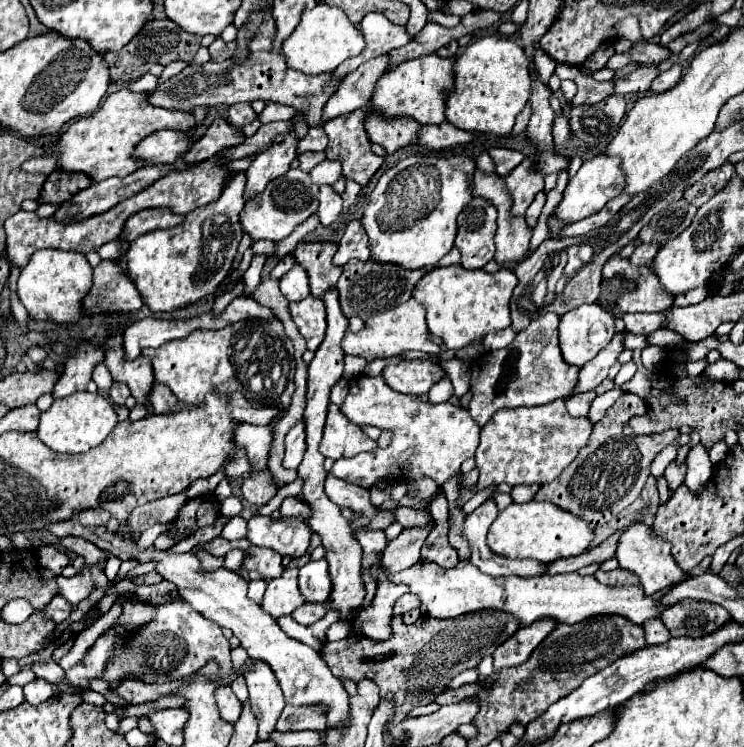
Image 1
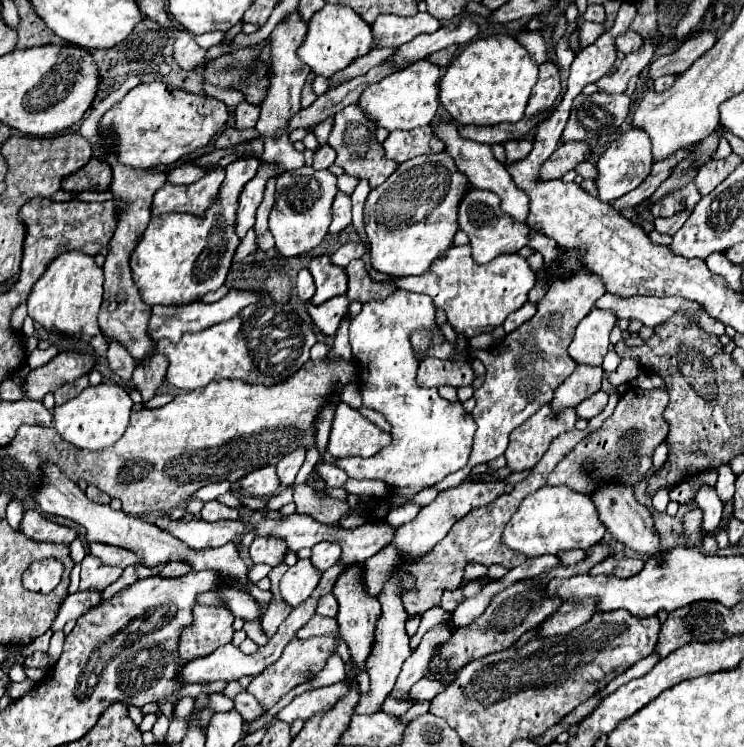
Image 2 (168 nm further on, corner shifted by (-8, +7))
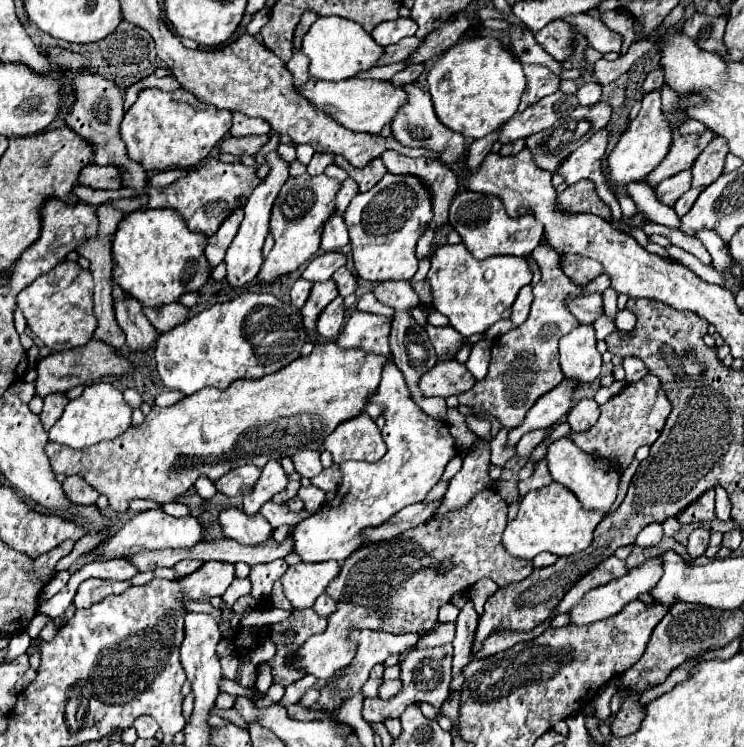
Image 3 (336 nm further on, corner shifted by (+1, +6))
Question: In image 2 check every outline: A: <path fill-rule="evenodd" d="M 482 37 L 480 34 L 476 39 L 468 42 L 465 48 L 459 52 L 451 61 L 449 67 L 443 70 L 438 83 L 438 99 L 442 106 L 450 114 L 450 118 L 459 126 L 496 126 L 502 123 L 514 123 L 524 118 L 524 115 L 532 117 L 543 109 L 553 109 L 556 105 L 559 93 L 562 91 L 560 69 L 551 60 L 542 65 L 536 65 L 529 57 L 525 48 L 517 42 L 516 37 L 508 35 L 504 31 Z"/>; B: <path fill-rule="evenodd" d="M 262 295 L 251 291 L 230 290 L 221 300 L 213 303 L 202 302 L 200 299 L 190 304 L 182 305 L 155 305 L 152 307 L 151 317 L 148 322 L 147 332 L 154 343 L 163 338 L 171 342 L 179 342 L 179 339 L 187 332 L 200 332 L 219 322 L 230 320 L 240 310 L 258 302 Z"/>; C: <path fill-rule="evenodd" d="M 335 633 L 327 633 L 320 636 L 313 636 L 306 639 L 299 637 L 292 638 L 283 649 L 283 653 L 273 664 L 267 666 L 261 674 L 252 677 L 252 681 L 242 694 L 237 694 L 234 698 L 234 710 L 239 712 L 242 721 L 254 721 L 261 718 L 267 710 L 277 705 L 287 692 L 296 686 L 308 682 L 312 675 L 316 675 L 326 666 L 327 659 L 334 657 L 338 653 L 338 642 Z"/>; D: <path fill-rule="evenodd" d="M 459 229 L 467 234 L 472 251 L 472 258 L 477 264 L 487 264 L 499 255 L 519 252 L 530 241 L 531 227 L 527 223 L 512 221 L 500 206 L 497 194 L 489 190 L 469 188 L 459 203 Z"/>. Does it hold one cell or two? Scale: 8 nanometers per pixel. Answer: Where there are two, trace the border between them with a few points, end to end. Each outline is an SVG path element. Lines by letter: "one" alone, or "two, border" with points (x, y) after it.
A: two, border (538, 65), (537, 80), (528, 97), (524, 110), (525, 114)
B: one
C: two, border (245, 691), (250, 693), (266, 710)
D: one

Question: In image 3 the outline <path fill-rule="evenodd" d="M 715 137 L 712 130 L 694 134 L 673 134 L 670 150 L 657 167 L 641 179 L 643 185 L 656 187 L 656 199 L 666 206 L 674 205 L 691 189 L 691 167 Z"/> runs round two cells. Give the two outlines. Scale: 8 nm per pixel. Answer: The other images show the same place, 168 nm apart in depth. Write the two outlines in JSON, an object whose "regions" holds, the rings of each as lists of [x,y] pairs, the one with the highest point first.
{"regions":[[[[712,130],[691,135],[673,134],[670,150],[667,151],[658,166],[646,175],[645,179],[641,179],[641,182],[643,185],[653,188],[664,179],[677,175],[680,171],[691,170],[692,164],[710,144],[713,137],[715,137],[715,133]]],[[[691,170],[680,171],[677,175],[672,175],[664,179],[656,187],[656,199],[666,206],[674,205],[691,189]]]]}

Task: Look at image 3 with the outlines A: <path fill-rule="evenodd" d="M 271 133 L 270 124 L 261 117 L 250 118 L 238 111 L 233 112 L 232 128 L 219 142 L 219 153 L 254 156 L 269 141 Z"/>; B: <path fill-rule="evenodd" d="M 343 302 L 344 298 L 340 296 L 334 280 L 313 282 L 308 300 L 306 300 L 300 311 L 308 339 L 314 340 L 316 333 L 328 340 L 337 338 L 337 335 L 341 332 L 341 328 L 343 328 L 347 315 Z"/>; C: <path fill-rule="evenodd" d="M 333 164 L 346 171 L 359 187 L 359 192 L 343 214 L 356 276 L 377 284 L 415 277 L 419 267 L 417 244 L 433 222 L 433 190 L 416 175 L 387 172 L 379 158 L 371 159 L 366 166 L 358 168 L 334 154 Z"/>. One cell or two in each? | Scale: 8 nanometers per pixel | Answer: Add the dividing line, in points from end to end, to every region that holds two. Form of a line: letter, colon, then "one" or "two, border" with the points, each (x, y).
A: two, border (269, 134), (249, 134), (229, 135)
B: two, border (338, 293), (317, 315), (314, 323), (314, 329), (317, 332)
C: two, border (387, 172), (369, 189), (359, 192)

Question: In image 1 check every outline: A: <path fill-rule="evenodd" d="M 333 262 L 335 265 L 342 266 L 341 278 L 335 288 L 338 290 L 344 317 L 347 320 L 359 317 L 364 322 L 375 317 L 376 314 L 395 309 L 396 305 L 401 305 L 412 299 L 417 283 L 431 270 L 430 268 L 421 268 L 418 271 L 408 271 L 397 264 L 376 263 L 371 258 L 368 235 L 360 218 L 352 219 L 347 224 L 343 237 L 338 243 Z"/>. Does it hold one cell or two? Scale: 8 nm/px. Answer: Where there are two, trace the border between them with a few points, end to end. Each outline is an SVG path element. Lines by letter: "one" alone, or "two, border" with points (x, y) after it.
A: two, border (370, 258), (365, 260), (351, 259), (341, 265)

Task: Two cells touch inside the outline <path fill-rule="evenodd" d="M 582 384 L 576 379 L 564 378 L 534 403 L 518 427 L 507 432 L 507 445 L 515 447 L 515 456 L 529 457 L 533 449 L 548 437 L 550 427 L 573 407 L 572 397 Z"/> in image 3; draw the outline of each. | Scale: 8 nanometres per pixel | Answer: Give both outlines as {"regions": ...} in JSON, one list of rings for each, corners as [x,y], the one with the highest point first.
{"regions":[[[[564,378],[554,389],[542,395],[528,411],[524,421],[507,432],[507,445],[515,447],[520,438],[529,431],[549,429],[555,425],[573,407],[572,397],[582,384],[576,379]]],[[[539,429],[537,431],[529,431],[520,438],[515,446],[515,456],[529,457],[533,453],[533,449],[548,437],[549,429]]]]}

